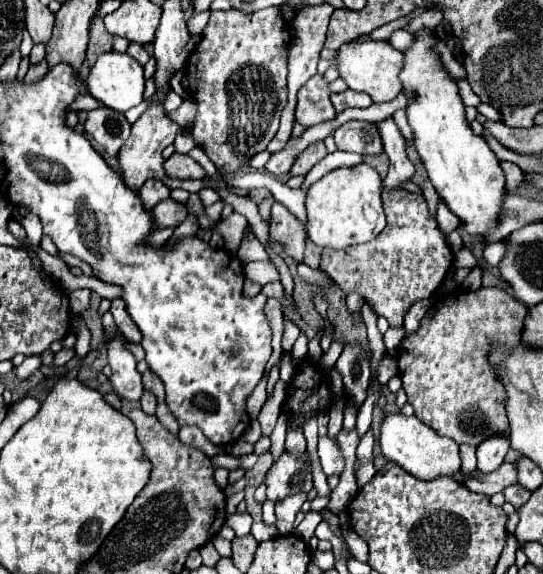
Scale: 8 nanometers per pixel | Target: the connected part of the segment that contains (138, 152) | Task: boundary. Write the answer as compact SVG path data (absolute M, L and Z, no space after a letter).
M161 105L151 107L149 111L145 111L131 127L131 135L129 141L125 143L125 147L119 153L119 167L121 167L121 179L125 181L125 185L133 191L139 191L141 185L149 179L149 177L157 177L161 179L169 189L181 188L189 193L197 193L201 189L209 188L210 186L202 180L179 180L171 179L165 175L163 167L163 157L161 151L173 143L175 135L179 131L179 125L173 125L167 121L165 117L165 109Z

